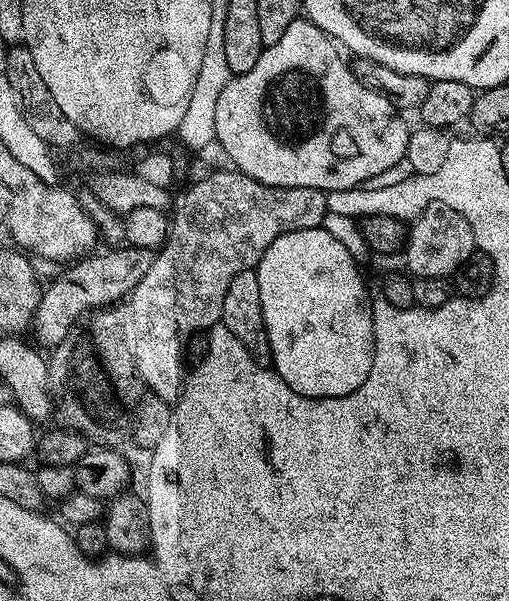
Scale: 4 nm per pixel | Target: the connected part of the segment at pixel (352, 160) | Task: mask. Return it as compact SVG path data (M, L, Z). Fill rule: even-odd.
M298 17L291 25L287 25L283 37L279 37L279 41L275 41L275 45L271 45L262 51L259 61L255 61L252 69L247 69L247 73L235 75L230 79L227 89L223 89L223 93L219 96L219 102L215 109L215 133L217 134L215 143L218 148L221 146L225 150L226 157L233 162L230 164L236 170L241 171L247 177L251 177L263 185L271 185L272 187L306 187L307 189L319 189L328 193L335 189L360 187L368 178L375 177L376 174L392 172L392 167L397 162L400 164L404 160L411 130L410 124L407 125L400 119L399 116L401 115L397 107L394 106L388 96L372 91L371 88L365 88L354 77L352 66L348 62L345 64L341 60L340 54L342 55L342 52L339 50L338 44L334 43L328 35L324 35L308 19Z

